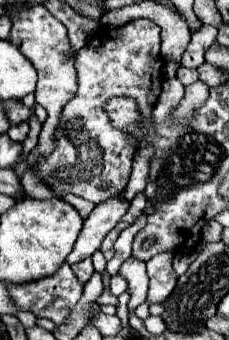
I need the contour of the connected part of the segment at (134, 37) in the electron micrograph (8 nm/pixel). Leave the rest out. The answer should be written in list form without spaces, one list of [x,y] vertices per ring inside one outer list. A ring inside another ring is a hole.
[[[134,19],[122,27],[98,29],[94,37],[76,53],[76,75],[78,75],[78,91],[60,115],[60,127],[54,135],[56,147],[52,155],[40,155],[40,159],[36,159],[34,171],[38,179],[46,183],[58,197],[72,193],[100,205],[112,199],[112,195],[120,195],[126,189],[132,171],[132,153],[134,153],[132,141],[124,137],[124,133],[114,131],[110,127],[104,105],[114,95],[130,95],[138,101],[140,111],[144,115],[150,115],[156,99],[160,97],[164,81],[164,61],[160,57],[160,27],[150,19]]]

